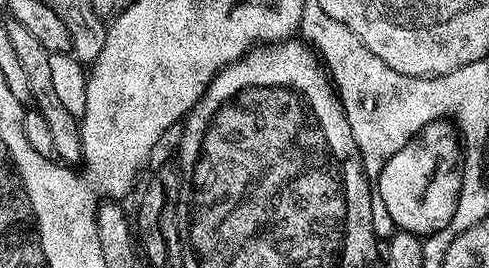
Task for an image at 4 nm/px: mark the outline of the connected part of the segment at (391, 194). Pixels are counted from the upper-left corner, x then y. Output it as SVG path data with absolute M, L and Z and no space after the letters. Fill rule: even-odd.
M446 121L429 124L418 136L413 137L392 156L380 165L381 173L375 180L375 196L385 207L385 212L397 223L396 227L403 232L414 232L415 235L428 238L432 232L446 231L454 214L461 193L461 170L463 167L463 148L458 143L456 129Z

